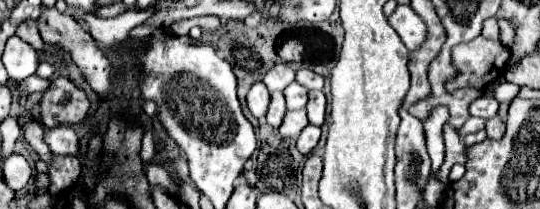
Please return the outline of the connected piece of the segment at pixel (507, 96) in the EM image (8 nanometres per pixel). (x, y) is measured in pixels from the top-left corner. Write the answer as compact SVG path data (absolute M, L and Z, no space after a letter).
M503 82L497 84L492 89L484 89L482 96L494 97L498 100L499 103L502 102L511 102L518 94L520 87L511 82Z

